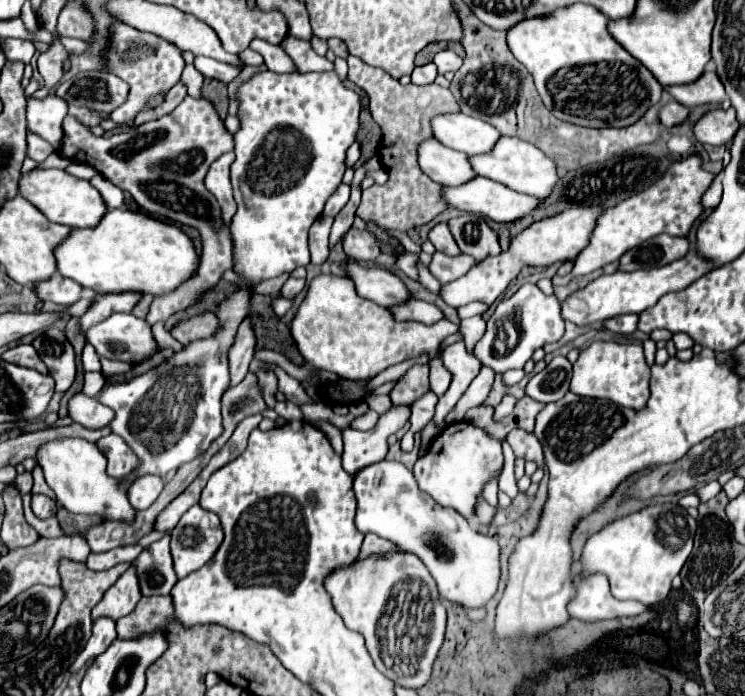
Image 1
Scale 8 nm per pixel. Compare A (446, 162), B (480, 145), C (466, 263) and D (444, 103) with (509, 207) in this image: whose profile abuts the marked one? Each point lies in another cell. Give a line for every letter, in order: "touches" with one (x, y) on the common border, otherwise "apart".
A: touches (461, 184)
B: apart
C: apart
D: touches (444, 197)

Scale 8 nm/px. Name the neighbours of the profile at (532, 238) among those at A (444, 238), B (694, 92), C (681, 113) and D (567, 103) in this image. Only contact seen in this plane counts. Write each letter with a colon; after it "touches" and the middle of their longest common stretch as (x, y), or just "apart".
A: apart
B: apart
C: apart
D: apart

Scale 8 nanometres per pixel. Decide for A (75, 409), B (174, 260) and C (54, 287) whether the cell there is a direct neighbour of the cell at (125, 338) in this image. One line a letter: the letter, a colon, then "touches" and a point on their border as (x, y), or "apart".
A: apart
B: apart
C: apart

